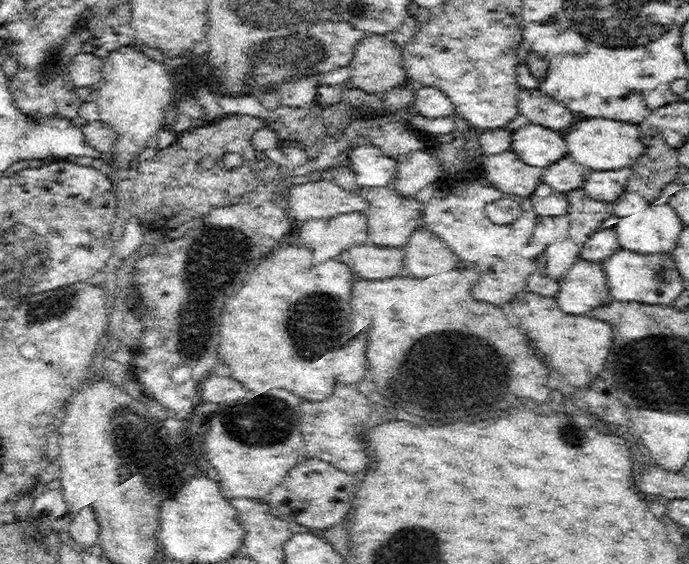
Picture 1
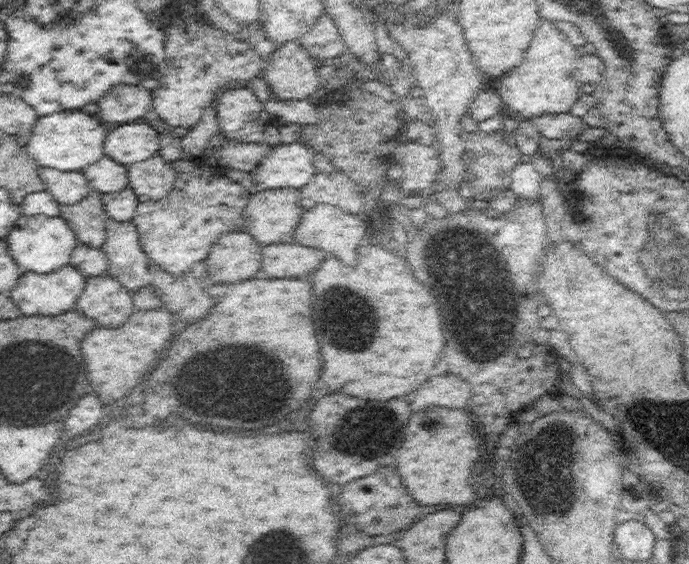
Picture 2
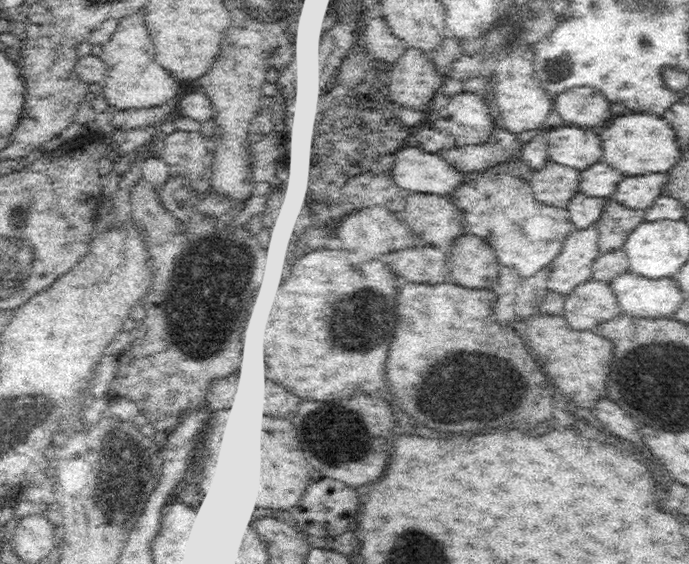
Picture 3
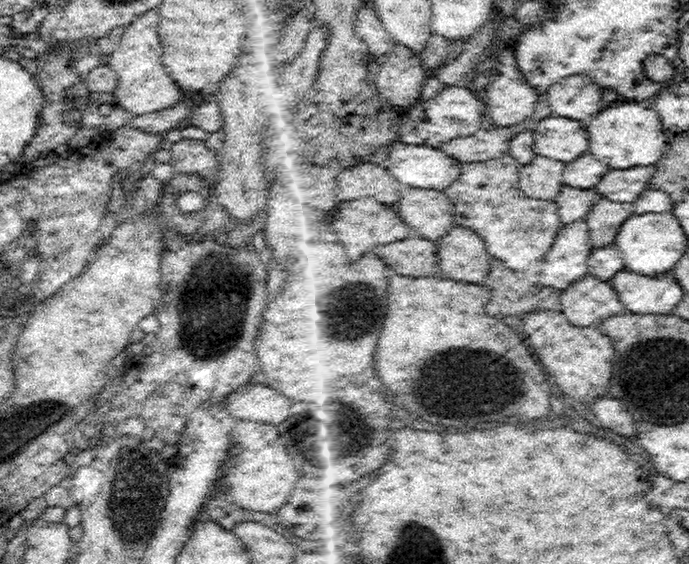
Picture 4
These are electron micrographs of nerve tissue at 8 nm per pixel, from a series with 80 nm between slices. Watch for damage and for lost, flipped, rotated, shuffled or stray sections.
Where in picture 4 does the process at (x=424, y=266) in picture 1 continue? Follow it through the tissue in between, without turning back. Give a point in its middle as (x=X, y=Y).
(x=464, y=256)

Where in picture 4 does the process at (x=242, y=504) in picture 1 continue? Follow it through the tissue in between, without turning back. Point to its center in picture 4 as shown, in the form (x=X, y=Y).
(x=270, y=555)

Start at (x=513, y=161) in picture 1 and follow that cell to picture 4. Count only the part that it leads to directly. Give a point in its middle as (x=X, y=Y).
(x=543, y=178)

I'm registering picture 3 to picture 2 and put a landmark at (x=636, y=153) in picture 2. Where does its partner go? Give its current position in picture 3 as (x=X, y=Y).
(x=42, y=151)

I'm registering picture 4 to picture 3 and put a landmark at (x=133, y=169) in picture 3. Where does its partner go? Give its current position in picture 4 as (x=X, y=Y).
(x=142, y=177)

